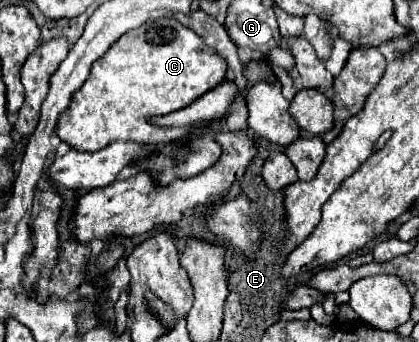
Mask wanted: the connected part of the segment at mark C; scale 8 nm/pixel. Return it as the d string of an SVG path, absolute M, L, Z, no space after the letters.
M157 19L149 21L133 31L121 35L109 51L97 59L91 67L89 79L71 95L69 107L59 115L57 135L69 147L77 151L99 151L115 141L133 141L143 145L167 145L171 141L179 141L185 135L185 129L159 129L147 121L153 115L167 115L177 109L191 105L203 93L211 91L225 79L225 59L217 55L211 47L207 47L193 31L183 27L175 19Z

